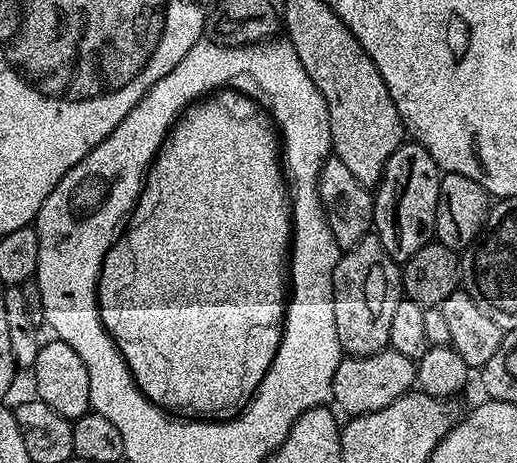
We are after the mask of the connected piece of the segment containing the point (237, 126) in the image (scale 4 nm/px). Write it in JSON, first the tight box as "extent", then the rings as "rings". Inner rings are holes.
{"extent":[98,89,292,421],"rings":[[[219,89],[187,107],[178,116],[178,122],[171,127],[157,157],[150,164],[150,170],[146,172],[146,182],[142,185],[142,192],[138,194],[138,202],[124,230],[104,257],[98,278],[100,321],[120,349],[138,387],[158,407],[190,421],[237,419],[246,410],[276,357],[284,326],[284,268],[288,263],[288,248],[292,242],[292,212],[288,202],[288,184],[280,166],[280,136],[271,116],[261,106],[258,108],[248,96],[230,90],[234,89]],[[250,231],[254,231],[254,247],[250,247]],[[178,271],[266,271],[266,279],[260,279],[260,305],[248,305],[248,313],[220,313],[220,305],[210,307],[186,303],[186,297],[182,297],[186,295],[186,283],[182,283],[182,273]]]}

